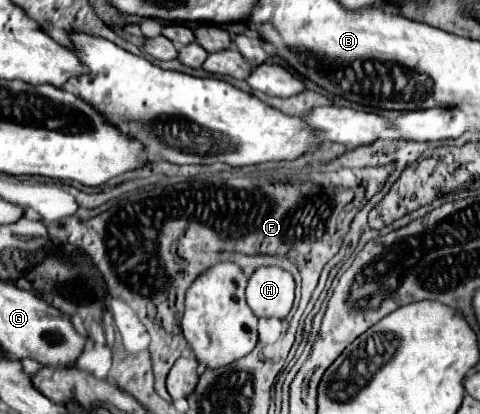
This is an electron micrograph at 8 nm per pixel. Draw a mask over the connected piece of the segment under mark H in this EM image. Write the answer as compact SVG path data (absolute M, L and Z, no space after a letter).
M259 267L247 283L247 303L261 317L285 319L293 307L295 281L279 267Z

